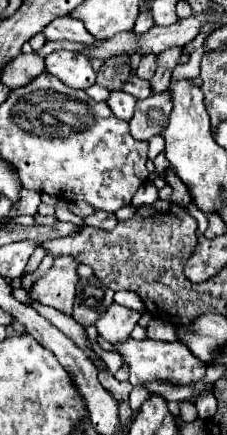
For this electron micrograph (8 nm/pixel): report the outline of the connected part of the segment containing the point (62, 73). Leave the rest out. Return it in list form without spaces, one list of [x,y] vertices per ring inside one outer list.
[[[56,50],[46,56],[46,70],[70,88],[88,88],[96,80],[90,58],[80,52]]]

